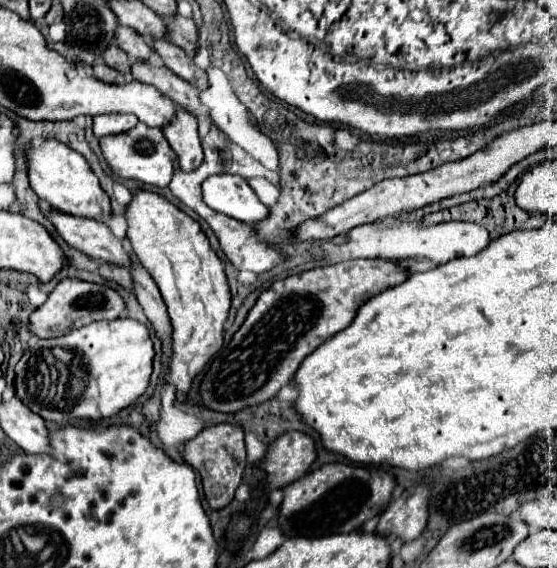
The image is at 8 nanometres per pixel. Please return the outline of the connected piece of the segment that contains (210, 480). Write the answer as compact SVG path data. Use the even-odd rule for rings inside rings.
M220 423L202 429L194 439L190 439L184 445L182 459L194 467L200 477L202 477L202 487L204 487L204 497L212 509L222 509L226 507L242 483L242 473L246 467L246 447L244 447L244 431L238 425L230 423Z

